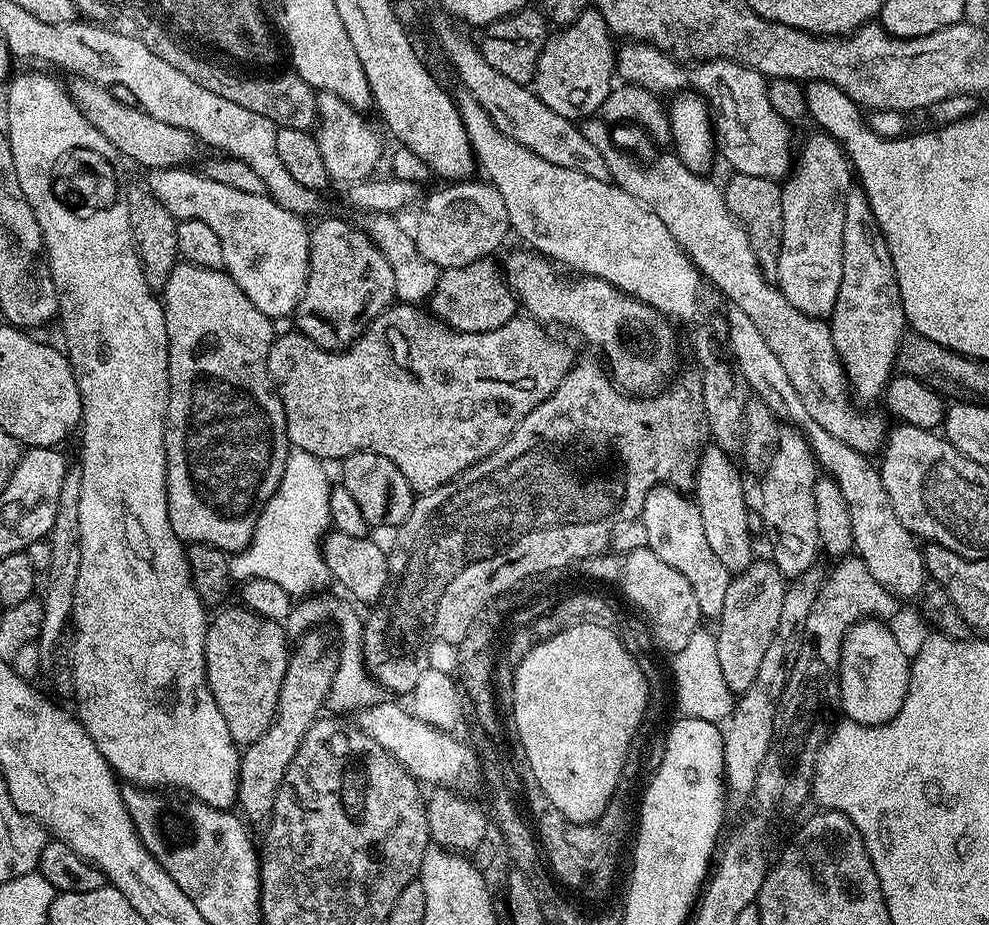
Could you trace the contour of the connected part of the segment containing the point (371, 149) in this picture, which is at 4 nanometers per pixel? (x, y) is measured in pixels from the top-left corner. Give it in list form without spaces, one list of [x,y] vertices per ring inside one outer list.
[[[317,91],[316,98],[318,127],[314,135],[318,150],[322,150],[322,162],[329,181],[336,183],[337,180],[344,186],[351,186],[369,179],[375,173],[372,171],[379,166],[380,155],[384,152],[384,144],[367,120],[369,117],[342,102],[342,98],[332,92]]]

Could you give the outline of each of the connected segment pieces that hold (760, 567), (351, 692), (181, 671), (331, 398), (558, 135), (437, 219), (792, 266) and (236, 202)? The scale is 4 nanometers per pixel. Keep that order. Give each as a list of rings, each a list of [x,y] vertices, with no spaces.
[[[768,558],[753,559],[745,572],[737,572],[729,579],[722,614],[718,617],[720,632],[715,633],[715,638],[718,667],[722,670],[722,678],[726,678],[726,686],[734,694],[746,691],[754,674],[758,674],[758,665],[774,640],[774,630],[778,628],[785,587],[786,577]]]
[[[313,594],[297,599],[292,605],[290,614],[286,621],[286,632],[289,637],[299,638],[305,632],[317,627],[327,625],[327,620],[336,620],[335,627],[338,629],[338,647],[340,657],[338,666],[334,674],[332,688],[328,692],[326,701],[327,707],[333,708],[333,713],[344,714],[340,712],[349,712],[355,714],[362,708],[369,708],[372,704],[379,704],[382,700],[382,689],[379,684],[373,680],[364,665],[364,626],[362,616],[359,616],[351,603],[343,604],[340,600],[335,600],[329,594]]]
[[[24,72],[21,76],[13,75],[7,81],[8,87],[8,141],[10,154],[14,154],[14,166],[18,170],[18,183],[22,185],[22,194],[34,210],[34,218],[40,227],[44,239],[43,251],[46,253],[48,269],[54,278],[56,293],[60,296],[58,324],[64,327],[63,351],[66,353],[74,378],[78,382],[82,414],[80,423],[80,489],[78,490],[78,523],[82,533],[82,562],[78,565],[78,586],[74,586],[74,606],[72,607],[71,627],[76,627],[76,637],[72,640],[72,691],[76,700],[75,715],[80,725],[94,738],[94,746],[106,758],[106,762],[121,781],[132,786],[151,788],[153,790],[179,790],[195,799],[206,802],[215,808],[231,809],[237,803],[236,783],[240,773],[240,752],[238,745],[230,738],[226,730],[226,721],[222,719],[222,710],[210,694],[206,678],[206,658],[204,643],[208,629],[209,613],[194,590],[190,578],[190,566],[186,545],[180,540],[170,526],[168,517],[168,450],[166,447],[166,421],[168,418],[168,398],[172,384],[168,380],[168,335],[166,318],[161,297],[146,282],[142,274],[140,259],[136,253],[136,243],[132,241],[130,214],[128,213],[128,194],[125,185],[120,185],[120,176],[116,167],[122,163],[120,151],[78,110],[72,100],[71,91],[64,88],[52,76],[44,72]]]
[[[403,302],[393,303],[374,322],[368,324],[368,328],[359,336],[349,348],[344,348],[340,352],[331,352],[306,338],[298,330],[291,330],[285,336],[277,335],[272,341],[268,351],[268,373],[272,379],[272,385],[276,388],[278,398],[282,402],[282,410],[286,414],[286,434],[288,443],[292,448],[306,450],[306,454],[314,454],[319,460],[325,462],[343,461],[344,457],[355,452],[373,452],[382,454],[382,458],[390,458],[398,470],[410,482],[413,493],[423,494],[434,490],[443,484],[449,484],[451,480],[462,475],[470,466],[474,466],[479,460],[485,460],[491,452],[498,450],[500,445],[507,440],[508,435],[514,431],[562,382],[562,378],[572,369],[574,355],[560,340],[555,340],[552,336],[547,336],[545,329],[537,321],[527,315],[517,315],[515,320],[506,322],[506,326],[498,326],[498,330],[489,332],[455,332],[447,324],[441,324],[435,318],[427,318],[420,313],[421,309],[414,304]]]
[[[447,19],[440,20],[436,24],[436,40],[444,51],[456,76],[460,79],[459,85],[474,94],[478,106],[486,110],[490,116],[490,122],[506,134],[506,138],[512,138],[526,148],[538,154],[538,158],[546,158],[546,162],[554,162],[554,166],[566,166],[566,170],[578,170],[578,174],[586,174],[589,178],[608,180],[608,167],[594,150],[594,146],[584,137],[583,131],[573,121],[562,118],[562,114],[554,114],[546,102],[542,102],[531,87],[514,82],[514,78],[506,78],[506,74],[494,70],[490,62],[486,62],[479,47],[472,44],[456,28],[447,24]]]
[[[476,178],[467,182],[452,182],[440,186],[428,196],[420,217],[416,220],[414,235],[418,254],[426,262],[434,262],[441,270],[466,266],[475,260],[491,257],[500,248],[500,243],[510,236],[506,214],[506,202],[496,187],[487,182],[479,184]]]
[[[812,130],[812,133],[805,138],[804,145],[801,148],[799,145],[798,151],[794,156],[792,171],[788,173],[780,189],[782,194],[782,246],[778,254],[778,270],[774,277],[780,292],[786,298],[786,302],[790,302],[790,306],[794,306],[794,310],[800,310],[802,314],[807,316],[828,318],[831,317],[834,310],[834,302],[838,298],[838,286],[842,286],[842,226],[846,222],[846,198],[853,184],[854,169],[848,159],[848,153],[840,147],[840,144],[833,136],[827,136],[819,130]]]
[[[188,166],[153,168],[147,173],[146,187],[177,221],[197,220],[214,229],[222,242],[223,271],[262,314],[270,318],[291,317],[308,281],[310,228],[305,217],[282,210],[282,206],[267,194],[255,196],[236,190],[192,170]]]

